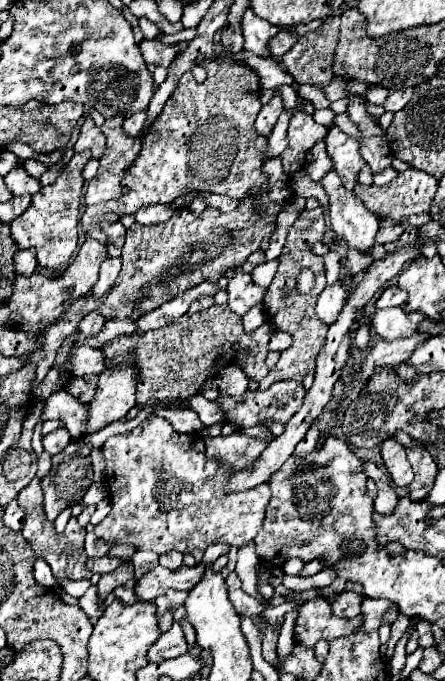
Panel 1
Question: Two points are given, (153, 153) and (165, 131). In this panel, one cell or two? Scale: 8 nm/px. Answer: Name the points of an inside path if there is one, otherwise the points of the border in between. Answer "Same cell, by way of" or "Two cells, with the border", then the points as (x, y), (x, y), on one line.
Same cell, by way of (162, 142)

